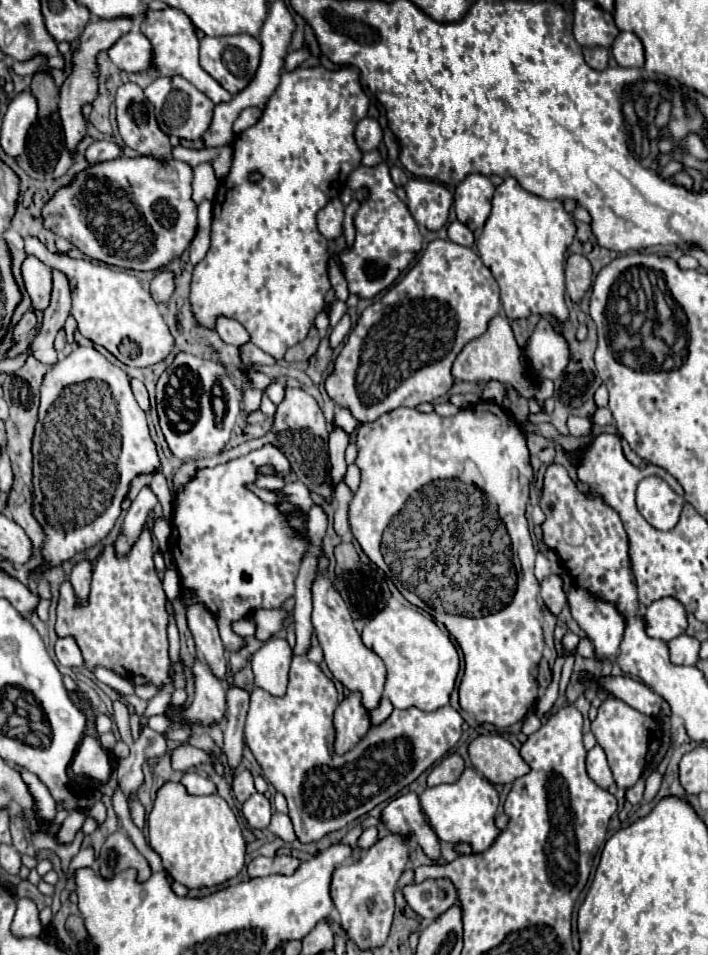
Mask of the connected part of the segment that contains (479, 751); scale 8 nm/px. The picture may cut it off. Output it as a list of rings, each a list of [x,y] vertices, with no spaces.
[[[498,734],[478,736],[468,746],[468,756],[476,772],[484,774],[492,784],[508,784],[524,776],[530,768],[520,758],[518,748]]]

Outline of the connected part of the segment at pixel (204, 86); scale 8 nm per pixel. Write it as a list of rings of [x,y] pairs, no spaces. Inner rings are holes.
[[[166,8],[160,12],[148,10],[140,22],[140,32],[146,34],[146,38],[152,42],[152,74],[154,76],[184,76],[188,82],[192,82],[198,90],[202,90],[214,104],[218,102],[230,102],[230,94],[212,78],[208,76],[200,64],[198,64],[198,46],[200,40],[196,36],[196,26],[190,22],[190,18],[178,10],[178,8]]]

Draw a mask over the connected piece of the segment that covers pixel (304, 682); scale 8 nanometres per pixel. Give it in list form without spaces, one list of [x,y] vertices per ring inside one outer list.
[[[308,656],[292,658],[290,684],[284,698],[276,698],[262,688],[250,692],[244,738],[262,766],[264,778],[286,796],[288,816],[300,842],[320,840],[328,832],[368,814],[380,802],[394,798],[426,768],[448,754],[462,736],[464,720],[452,706],[436,712],[422,712],[418,708],[394,710],[384,724],[368,730],[350,750],[350,756],[334,756],[332,716],[338,706],[336,696],[332,680]]]

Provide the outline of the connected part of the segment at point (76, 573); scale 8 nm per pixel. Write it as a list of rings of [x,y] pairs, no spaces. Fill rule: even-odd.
[[[78,562],[70,574],[70,584],[74,592],[78,594],[78,602],[86,602],[90,594],[90,578],[92,578],[92,564],[90,562]]]

